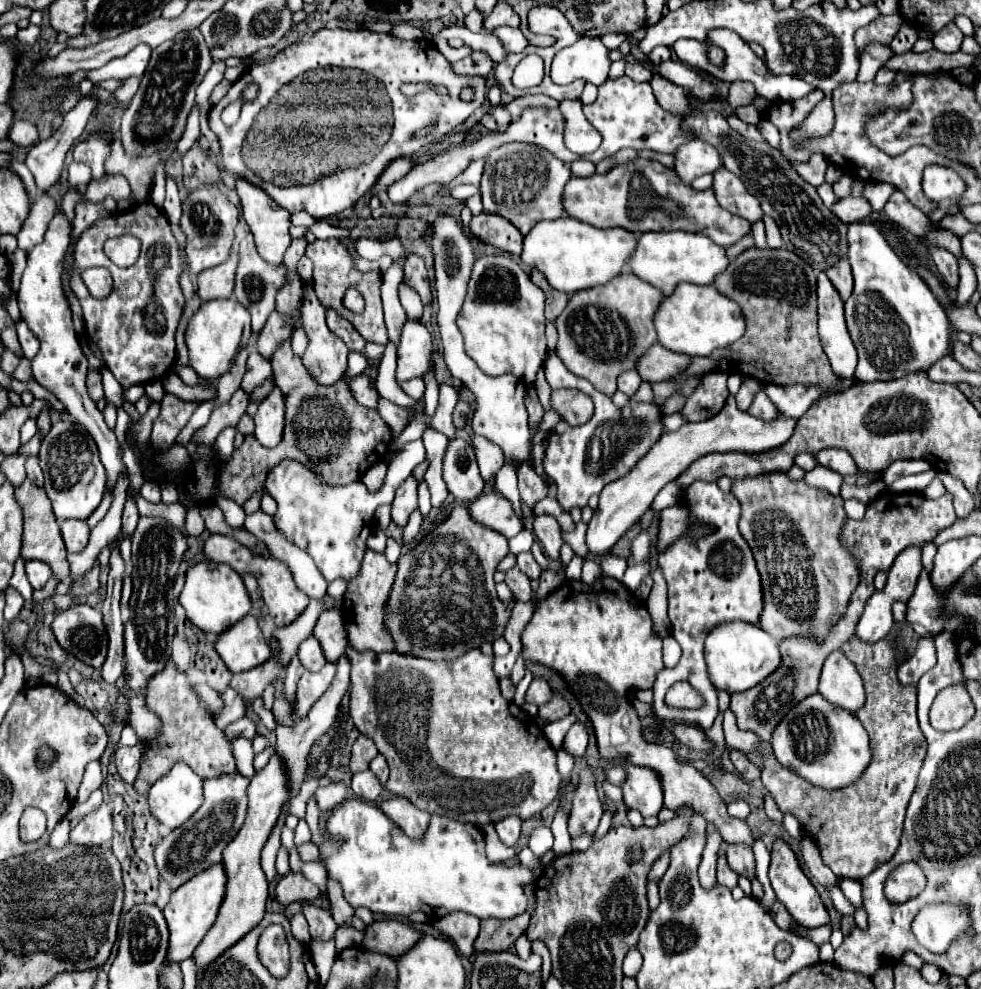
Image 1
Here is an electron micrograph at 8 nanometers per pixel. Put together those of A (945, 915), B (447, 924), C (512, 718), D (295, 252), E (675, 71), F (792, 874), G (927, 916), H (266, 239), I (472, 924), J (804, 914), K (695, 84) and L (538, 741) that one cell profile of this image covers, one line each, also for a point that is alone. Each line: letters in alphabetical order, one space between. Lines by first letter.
A G
B I
C L
D
E K
F J
H

